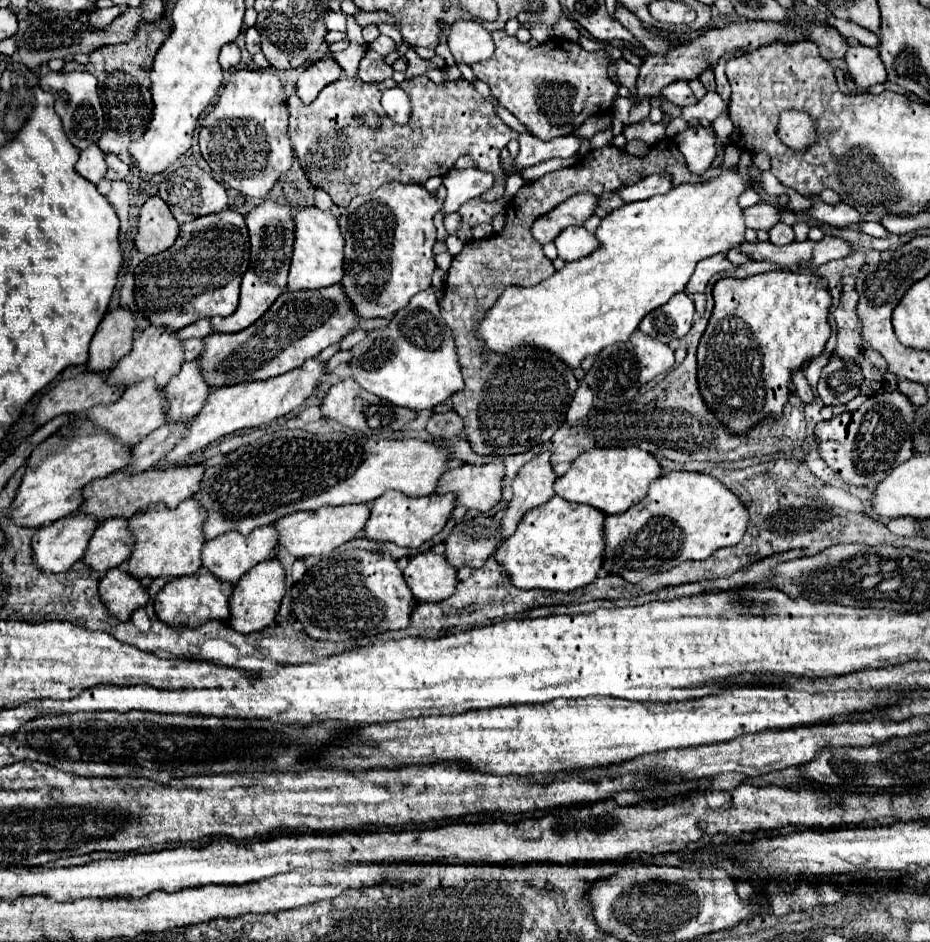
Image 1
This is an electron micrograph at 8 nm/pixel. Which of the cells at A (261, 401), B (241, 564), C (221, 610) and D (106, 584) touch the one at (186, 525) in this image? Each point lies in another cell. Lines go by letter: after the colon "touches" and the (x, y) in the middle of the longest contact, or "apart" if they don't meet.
A: apart
B: touches (200, 554)
C: touches (186, 575)
D: touches (130, 574)

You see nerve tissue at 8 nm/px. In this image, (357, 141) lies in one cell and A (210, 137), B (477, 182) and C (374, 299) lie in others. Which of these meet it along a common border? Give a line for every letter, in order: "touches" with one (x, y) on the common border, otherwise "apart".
A: touches (287, 128)
B: touches (488, 173)
C: touches (381, 185)

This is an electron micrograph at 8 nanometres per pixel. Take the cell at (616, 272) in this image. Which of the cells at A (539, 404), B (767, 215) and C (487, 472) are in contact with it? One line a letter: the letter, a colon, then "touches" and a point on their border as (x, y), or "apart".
A: touches (496, 300)
B: touches (743, 217)
C: apart

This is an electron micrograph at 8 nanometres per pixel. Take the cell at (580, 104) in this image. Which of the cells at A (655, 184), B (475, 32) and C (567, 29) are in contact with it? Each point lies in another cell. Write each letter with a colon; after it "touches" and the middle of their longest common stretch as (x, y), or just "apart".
A: apart
B: touches (493, 51)
C: touches (566, 39)

